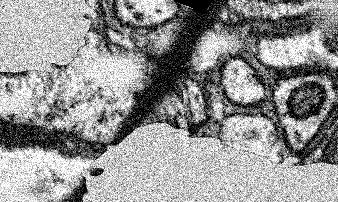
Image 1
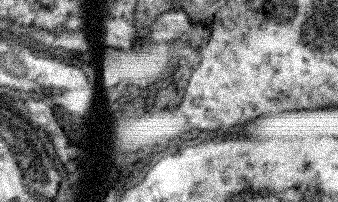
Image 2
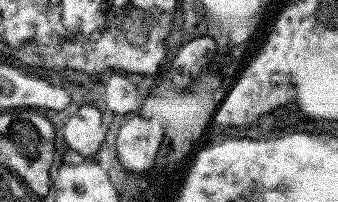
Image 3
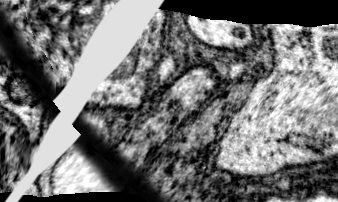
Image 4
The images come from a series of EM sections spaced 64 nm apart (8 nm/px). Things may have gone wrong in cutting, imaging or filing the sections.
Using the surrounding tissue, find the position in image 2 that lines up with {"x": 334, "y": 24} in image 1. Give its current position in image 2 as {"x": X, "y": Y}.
{"x": 11, "y": 49}

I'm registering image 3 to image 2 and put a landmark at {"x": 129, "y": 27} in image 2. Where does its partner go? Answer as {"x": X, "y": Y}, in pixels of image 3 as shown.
{"x": 163, "y": 51}

